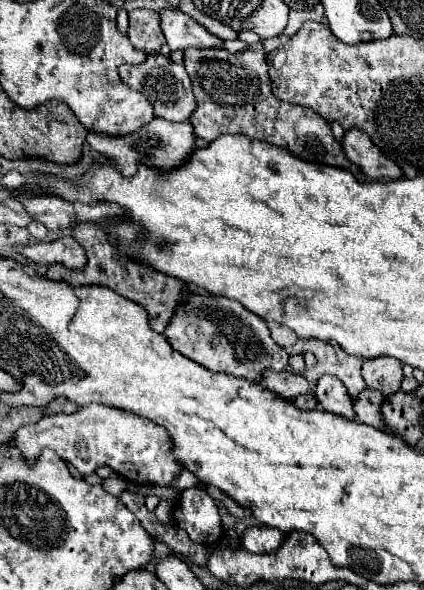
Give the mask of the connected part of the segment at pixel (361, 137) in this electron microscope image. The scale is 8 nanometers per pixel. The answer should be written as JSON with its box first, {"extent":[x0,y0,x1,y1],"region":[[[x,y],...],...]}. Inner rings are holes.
{"extent":[341,130,403,180],"region":[[[345,130],[341,146],[345,150],[345,156],[353,164],[357,164],[371,180],[395,180],[403,176],[401,168],[393,160],[389,160],[377,146],[373,146],[363,130]]]}

